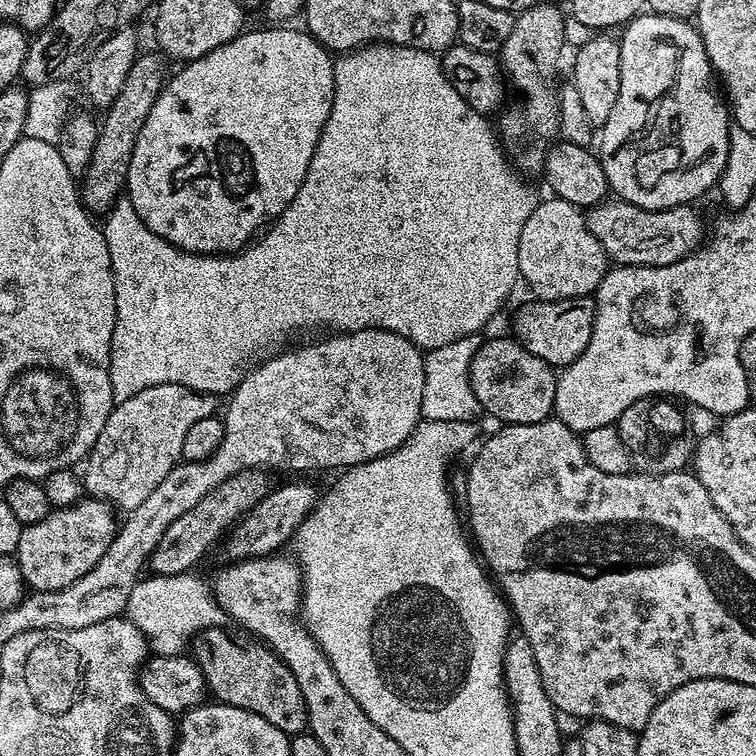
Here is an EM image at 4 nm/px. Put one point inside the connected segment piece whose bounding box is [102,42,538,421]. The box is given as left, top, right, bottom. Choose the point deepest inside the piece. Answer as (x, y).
(408, 220)

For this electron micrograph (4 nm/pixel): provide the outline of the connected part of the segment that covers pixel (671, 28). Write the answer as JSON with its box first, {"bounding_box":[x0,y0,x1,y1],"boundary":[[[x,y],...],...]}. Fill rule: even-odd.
{"bounding_box":[598,11,730,210],"boundary":[[[645,11],[623,25],[618,39],[622,54],[618,102],[614,102],[610,118],[606,118],[598,132],[598,155],[602,170],[606,170],[609,189],[619,199],[646,210],[692,204],[719,185],[730,146],[730,108],[725,97],[716,96],[712,89],[714,73],[700,29],[691,19],[670,18]]]}

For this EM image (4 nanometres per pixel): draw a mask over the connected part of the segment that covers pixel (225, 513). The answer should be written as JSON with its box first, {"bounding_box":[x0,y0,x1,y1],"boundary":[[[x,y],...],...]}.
{"bounding_box":[150,468,270,576],"boundary":[[[247,468],[214,486],[202,502],[198,502],[191,510],[186,510],[182,518],[178,518],[170,525],[170,530],[162,534],[162,542],[154,550],[150,559],[150,568],[155,575],[173,576],[183,572],[192,572],[195,564],[207,554],[216,539],[223,537],[250,511],[259,500],[270,491],[268,484],[269,473],[262,468]]]}

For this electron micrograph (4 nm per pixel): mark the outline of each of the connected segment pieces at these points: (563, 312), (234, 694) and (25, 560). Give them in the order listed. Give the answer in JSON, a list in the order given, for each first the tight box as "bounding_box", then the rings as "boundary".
[{"bounding_box":[511,296,596,370],"boundary":[[[579,296],[565,300],[529,299],[529,304],[521,306],[511,317],[511,331],[520,344],[538,354],[542,362],[551,364],[557,370],[563,370],[574,363],[578,354],[590,346],[590,334],[594,334],[596,301],[592,296]]]},{"bounding_box":[190,626,308,734],"boundary":[[[228,626],[207,628],[191,641],[190,652],[202,670],[205,682],[208,683],[208,692],[216,695],[213,697],[221,704],[238,706],[242,710],[250,710],[258,714],[258,718],[266,718],[266,722],[270,722],[270,726],[278,726],[278,730],[289,734],[305,731],[308,727],[308,715],[302,690],[298,688],[298,678],[294,678],[294,674],[276,657],[275,652],[259,639],[243,631],[235,631],[231,632]]]},{"bounding_box":[14,498,118,592],"boundary":[[[81,498],[69,508],[53,508],[42,518],[42,522],[23,525],[17,550],[14,553],[16,565],[20,567],[20,573],[24,576],[24,583],[31,591],[45,592],[46,590],[62,590],[70,586],[70,582],[78,582],[82,574],[94,570],[94,566],[106,554],[110,542],[118,531],[118,516],[112,505],[105,500],[95,498]]]}]

